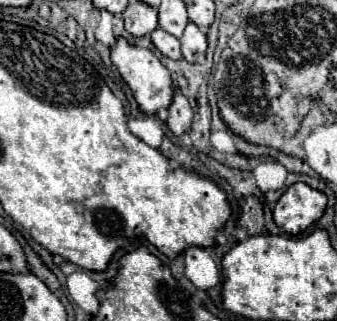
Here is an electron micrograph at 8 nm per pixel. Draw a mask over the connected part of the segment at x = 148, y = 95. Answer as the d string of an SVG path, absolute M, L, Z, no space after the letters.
M119 36L115 40L115 44L111 46L111 62L119 70L121 78L129 84L129 88L131 88L141 112L157 114L161 108L167 108L171 104L171 98L173 98L171 74L167 72L167 68L159 62L159 58L149 48L133 46L123 36Z

